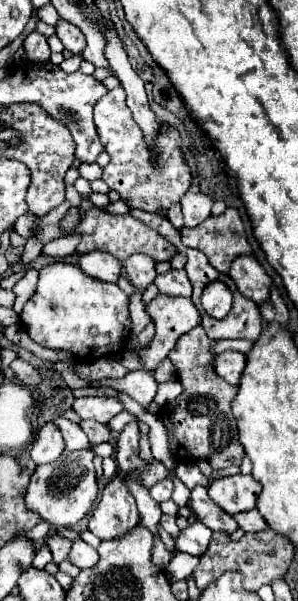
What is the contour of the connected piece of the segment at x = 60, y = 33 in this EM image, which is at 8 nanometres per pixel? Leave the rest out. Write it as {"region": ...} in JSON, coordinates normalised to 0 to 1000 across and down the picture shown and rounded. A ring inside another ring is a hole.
{"region":[[[201,33],[188,40],[188,60],[201,63],[201,70],[215,73],[221,83],[235,83],[255,93],[275,93],[275,87],[289,80],[289,67],[282,67],[282,57],[248,40]]]}

